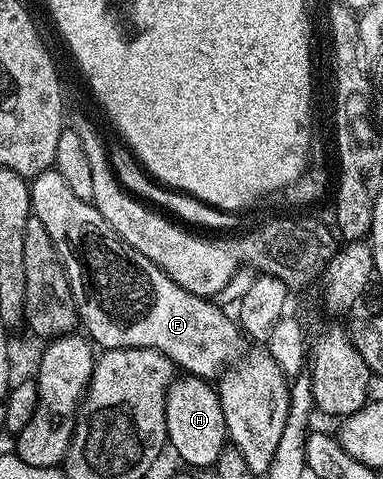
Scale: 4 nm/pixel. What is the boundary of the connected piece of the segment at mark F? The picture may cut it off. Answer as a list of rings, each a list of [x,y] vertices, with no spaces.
[[[49,169],[31,180],[32,213],[46,225],[50,241],[54,241],[66,277],[72,281],[72,296],[76,299],[76,314],[87,338],[100,349],[145,347],[160,351],[172,360],[181,372],[196,375],[199,379],[219,380],[234,357],[241,354],[242,332],[237,320],[232,319],[211,298],[195,295],[177,285],[154,261],[142,257],[132,247],[126,247],[106,225],[102,213],[86,199],[74,197],[70,185],[62,181],[55,169]]]

